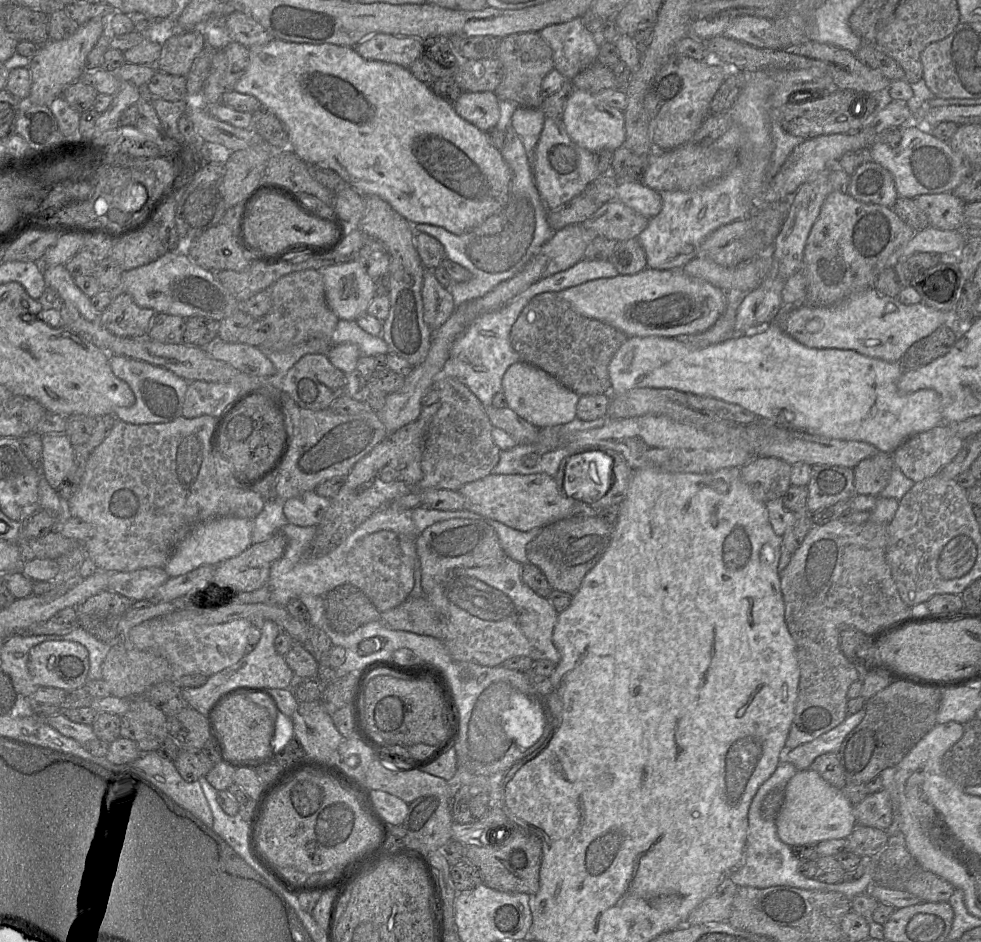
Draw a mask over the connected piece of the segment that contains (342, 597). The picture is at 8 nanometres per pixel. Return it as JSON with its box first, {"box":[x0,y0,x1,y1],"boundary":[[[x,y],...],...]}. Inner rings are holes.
{"box":[324,583,381,633],"boundary":[[[346,583],[324,597],[325,612],[333,629],[352,633],[361,626],[381,621],[381,613],[357,587]]]}

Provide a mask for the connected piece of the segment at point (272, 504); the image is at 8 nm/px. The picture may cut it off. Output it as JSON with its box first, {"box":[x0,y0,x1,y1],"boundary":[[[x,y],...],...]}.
{"box":[251,500,288,544],"boundary":[[[283,500],[265,501],[263,510],[252,520],[251,544],[268,540],[274,534],[280,533],[288,523],[283,511]]]}

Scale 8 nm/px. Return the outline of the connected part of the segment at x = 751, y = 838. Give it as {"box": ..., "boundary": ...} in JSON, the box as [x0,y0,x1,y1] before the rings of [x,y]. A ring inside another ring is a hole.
{"box":[729,760,877,901],"boundary":[[[785,760],[780,761],[773,775],[765,781],[753,797],[748,812],[748,830],[745,850],[741,864],[729,875],[730,880],[738,887],[768,888],[772,886],[791,886],[804,890],[834,891],[843,894],[849,901],[860,894],[869,893],[873,885],[874,872],[877,868],[877,856],[864,856],[865,870],[857,880],[845,880],[838,884],[827,884],[817,879],[808,879],[799,873],[799,859],[793,854],[793,849],[784,843],[777,835],[775,820],[764,819],[761,816],[761,805],[765,796],[772,790],[783,790],[788,781],[797,773],[796,767]]]}

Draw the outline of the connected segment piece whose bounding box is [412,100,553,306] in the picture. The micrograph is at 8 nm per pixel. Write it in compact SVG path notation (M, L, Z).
M499 100L500 117L496 127L505 137L500 152L511 170L509 197L505 206L486 218L479 226L460 235L452 234L434 225L412 224L415 232L425 233L442 244L447 260L470 271L469 281L453 282L448 288L456 306L480 298L502 282L514 277L553 233L548 224L549 211L536 187L523 142L512 125L512 116L519 107L522 106L507 100Z

